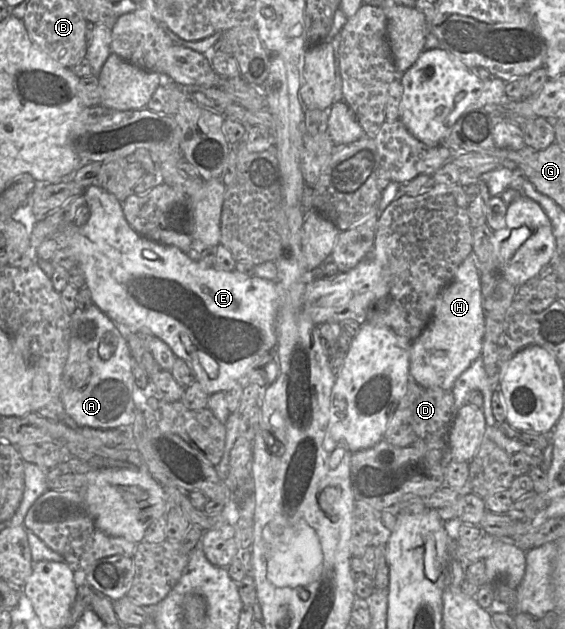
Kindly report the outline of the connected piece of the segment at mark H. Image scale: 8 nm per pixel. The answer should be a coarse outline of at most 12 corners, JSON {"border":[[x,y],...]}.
{"border":[[471,254],[410,346],[410,378],[451,390],[481,355]]}

